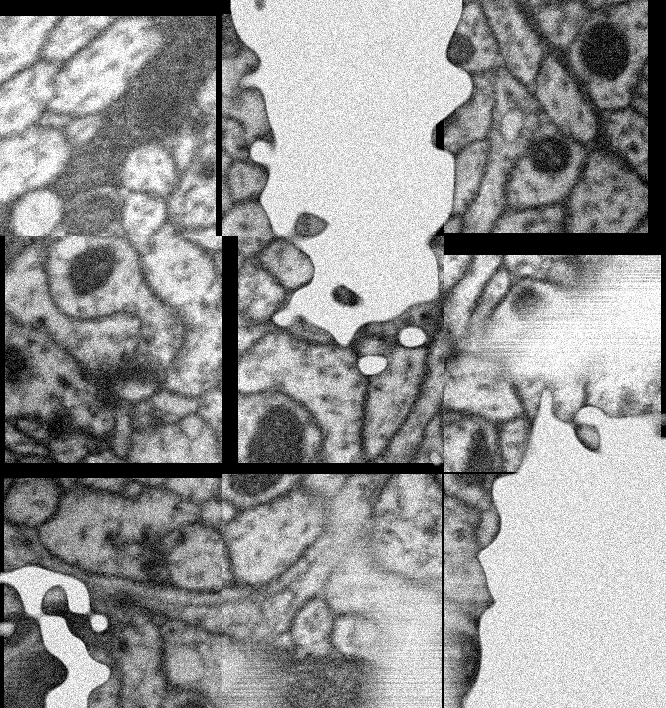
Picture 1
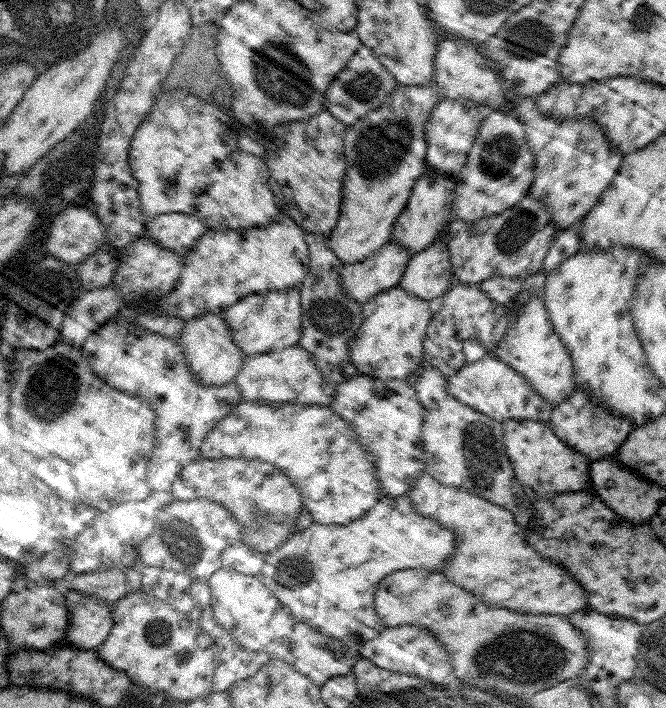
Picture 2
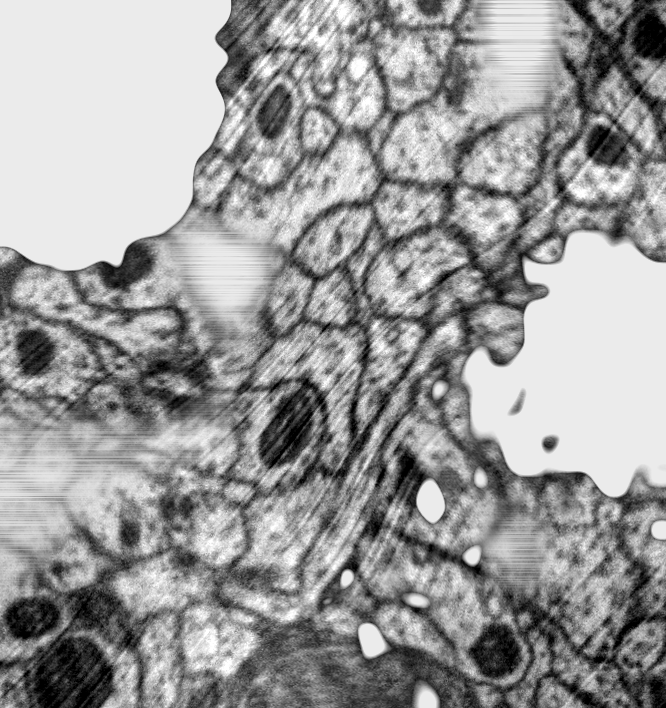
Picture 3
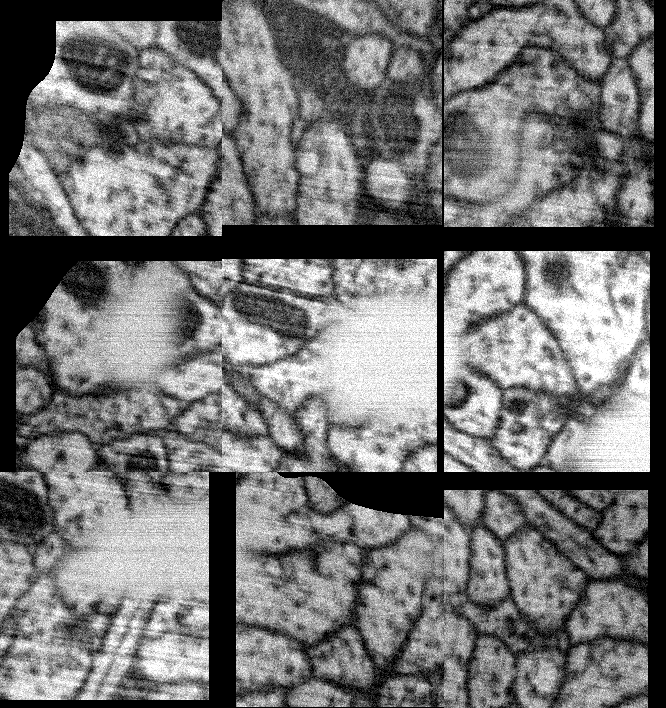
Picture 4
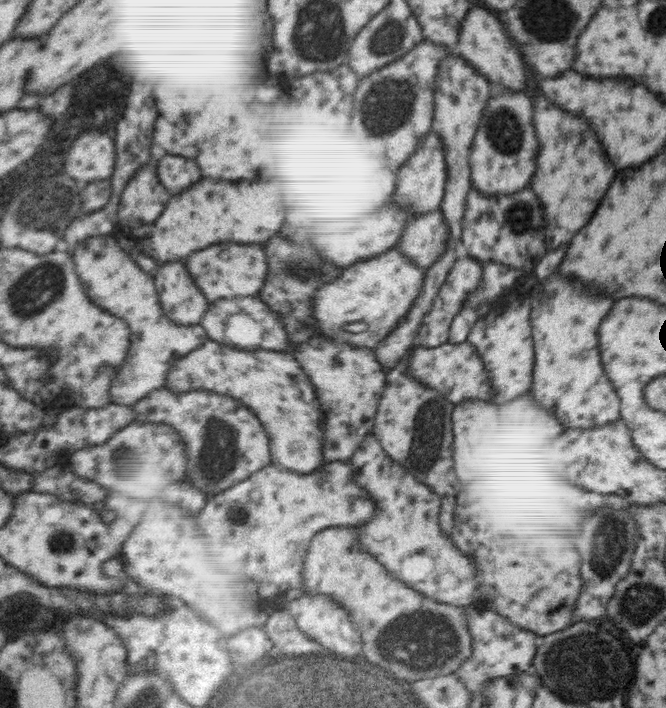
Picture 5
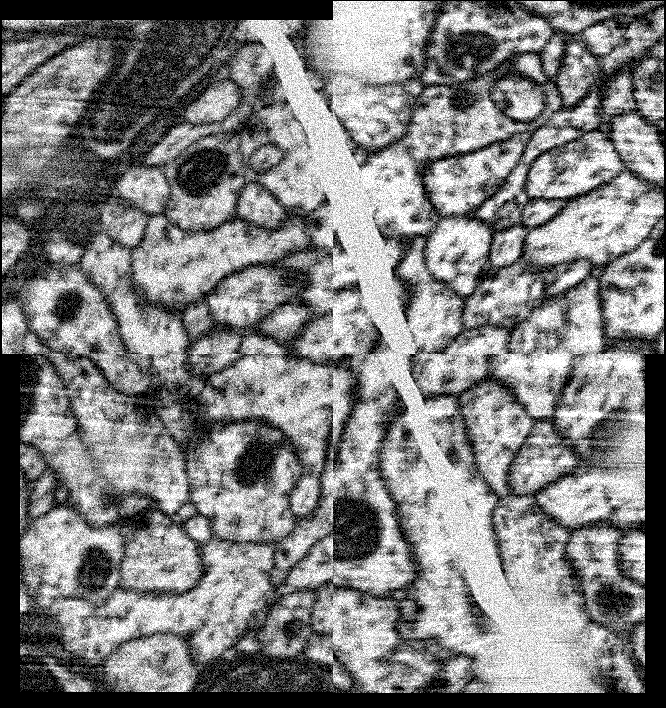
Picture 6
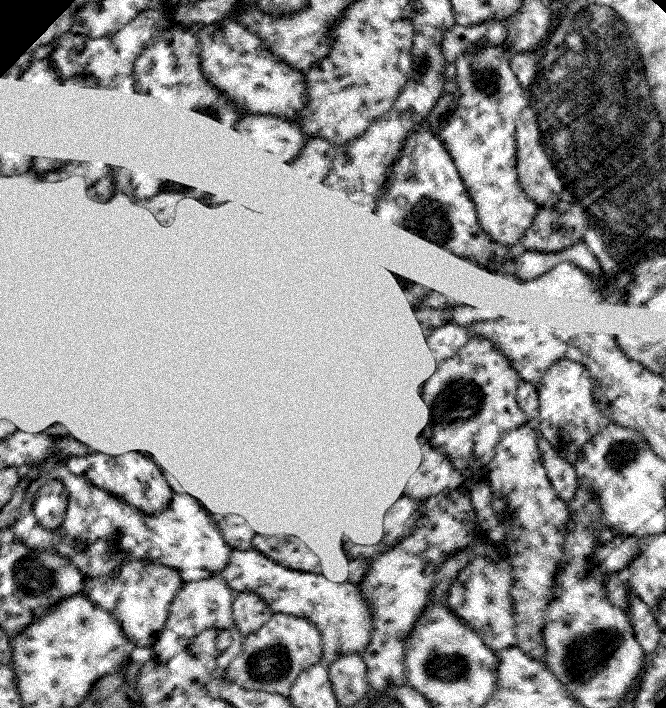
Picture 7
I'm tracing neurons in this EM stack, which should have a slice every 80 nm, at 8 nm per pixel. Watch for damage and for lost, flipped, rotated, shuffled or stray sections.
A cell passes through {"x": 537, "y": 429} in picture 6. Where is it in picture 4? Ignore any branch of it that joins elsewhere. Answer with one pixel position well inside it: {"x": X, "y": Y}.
{"x": 342, "y": 658}

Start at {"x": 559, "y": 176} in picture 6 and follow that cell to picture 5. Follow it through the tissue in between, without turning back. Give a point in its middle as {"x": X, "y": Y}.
{"x": 506, "y": 154}

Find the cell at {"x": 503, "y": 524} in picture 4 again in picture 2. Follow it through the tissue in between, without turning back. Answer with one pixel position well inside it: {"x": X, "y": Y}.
{"x": 429, "y": 275}

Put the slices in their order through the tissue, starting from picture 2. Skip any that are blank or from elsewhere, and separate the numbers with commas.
2, 5, 4, 1, 3, 7, 6

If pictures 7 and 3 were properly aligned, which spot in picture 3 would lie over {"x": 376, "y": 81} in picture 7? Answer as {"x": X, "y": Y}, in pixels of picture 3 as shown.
{"x": 560, "y": 564}

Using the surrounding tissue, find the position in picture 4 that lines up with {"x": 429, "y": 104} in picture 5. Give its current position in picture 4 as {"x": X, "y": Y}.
{"x": 212, "y": 449}

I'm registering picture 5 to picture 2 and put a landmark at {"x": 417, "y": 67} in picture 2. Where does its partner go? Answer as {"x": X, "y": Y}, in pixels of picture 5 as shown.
{"x": 440, "y": 21}

